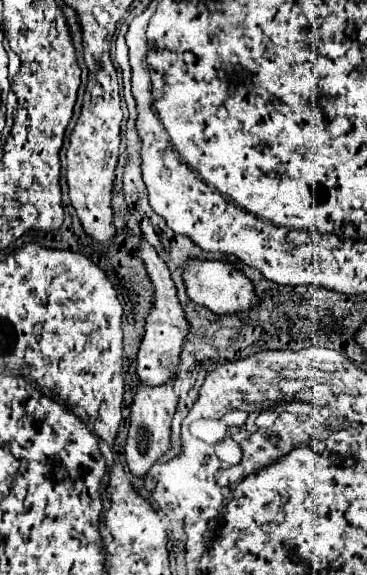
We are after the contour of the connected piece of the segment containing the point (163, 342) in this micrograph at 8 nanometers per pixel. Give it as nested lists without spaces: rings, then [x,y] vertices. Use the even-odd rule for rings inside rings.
[[[140,238],[138,248],[134,250],[134,256],[144,262],[146,272],[154,284],[154,294],[152,294],[152,306],[146,316],[146,332],[140,342],[140,352],[136,356],[136,374],[148,382],[148,384],[162,384],[166,382],[178,368],[180,362],[180,350],[184,344],[184,336],[188,332],[188,324],[182,312],[182,306],[176,298],[176,288],[170,278],[170,270],[164,264],[164,260],[156,254],[154,246],[146,242],[146,238]]]

